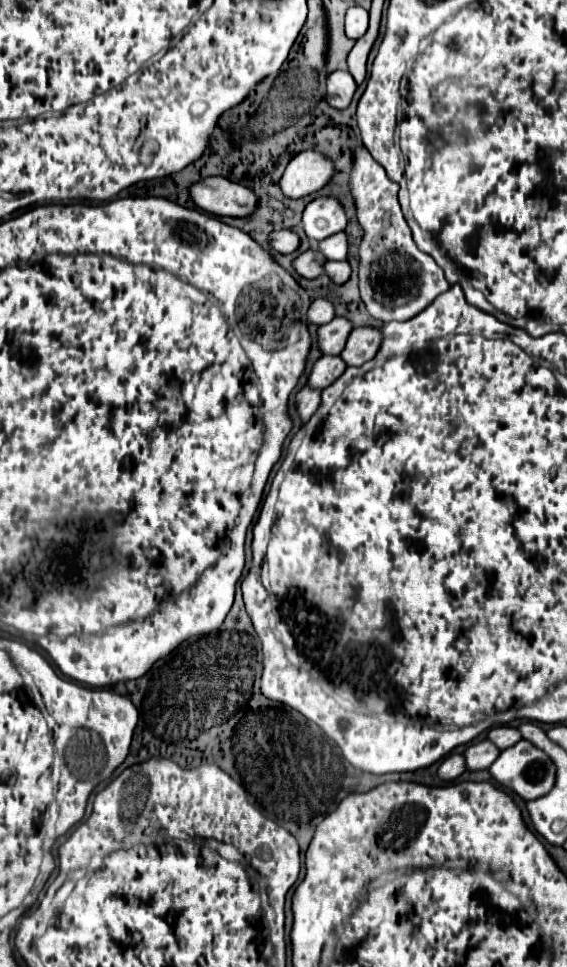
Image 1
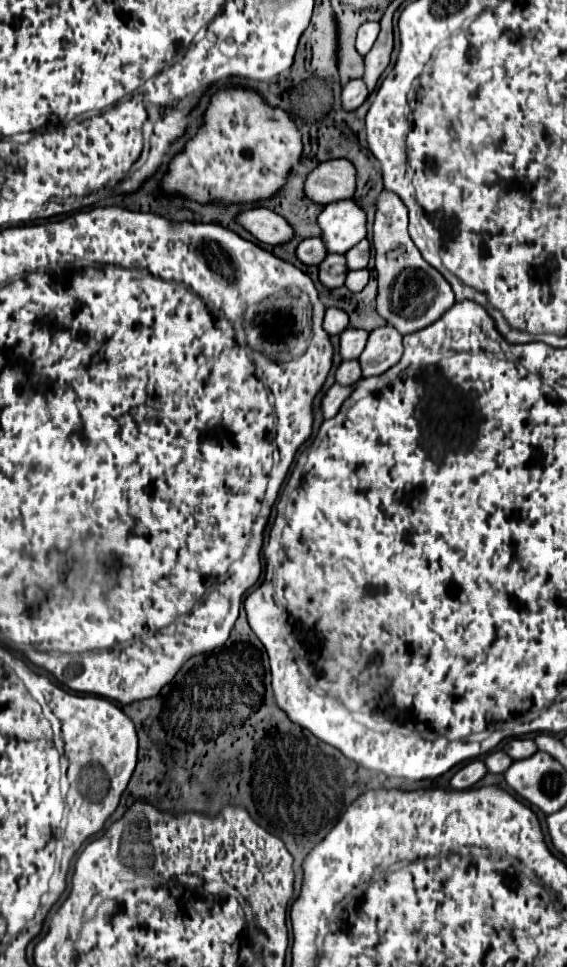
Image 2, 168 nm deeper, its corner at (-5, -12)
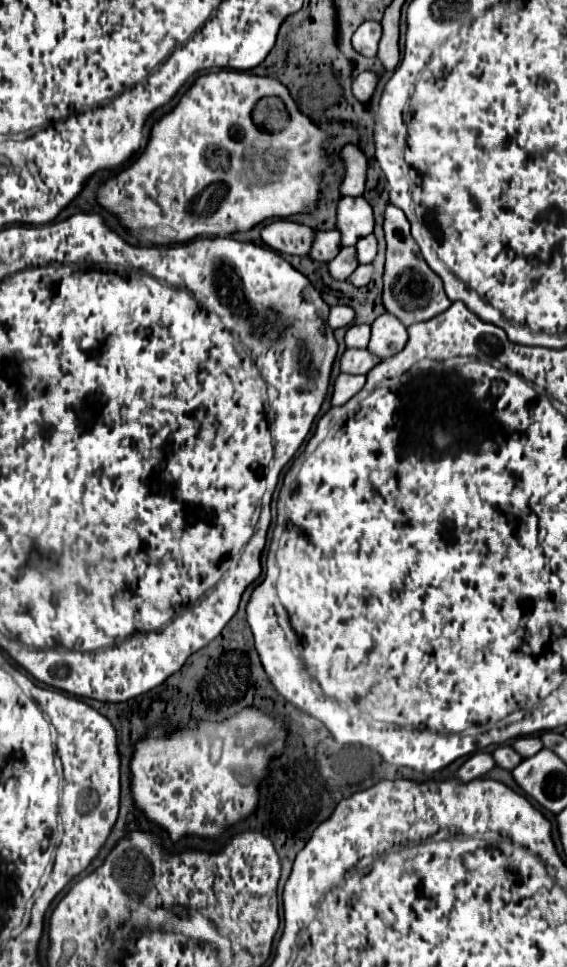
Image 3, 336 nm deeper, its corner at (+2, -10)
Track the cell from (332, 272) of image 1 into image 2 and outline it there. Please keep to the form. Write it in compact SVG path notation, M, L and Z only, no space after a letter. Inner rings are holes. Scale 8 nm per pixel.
M352 270L346 276L346 288L352 292L360 292L368 284L368 278L370 278L368 270Z

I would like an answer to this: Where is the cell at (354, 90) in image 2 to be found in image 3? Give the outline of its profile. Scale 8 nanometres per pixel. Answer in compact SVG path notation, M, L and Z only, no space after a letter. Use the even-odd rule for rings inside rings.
M361 72L353 80L353 84L351 84L351 92L353 92L353 96L359 102L367 102L371 98L375 86L377 86L377 74L373 74L373 72Z

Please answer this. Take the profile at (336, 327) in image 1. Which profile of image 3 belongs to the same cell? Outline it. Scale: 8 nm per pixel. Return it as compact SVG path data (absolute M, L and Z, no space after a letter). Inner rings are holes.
M353 324L345 334L345 344L347 344L347 348L367 348L369 336L371 336L371 328L369 326Z

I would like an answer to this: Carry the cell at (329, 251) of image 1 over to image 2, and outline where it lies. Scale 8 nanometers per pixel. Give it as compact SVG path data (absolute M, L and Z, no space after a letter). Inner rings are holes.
M368 240L358 242L354 248L350 248L346 252L346 258L348 258L348 268L350 270L366 268L368 266L368 260L370 260L370 242Z

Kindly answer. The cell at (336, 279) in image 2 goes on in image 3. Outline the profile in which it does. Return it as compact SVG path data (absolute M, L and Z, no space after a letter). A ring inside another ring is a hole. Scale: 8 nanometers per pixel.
M341 248L339 254L327 262L329 274L335 280L347 280L351 276L351 272L357 268L357 260L355 260L355 248Z

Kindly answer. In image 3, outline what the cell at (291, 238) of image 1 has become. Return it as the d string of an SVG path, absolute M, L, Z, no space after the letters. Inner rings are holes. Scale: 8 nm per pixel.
M329 230L329 232L315 232L311 250L309 250L309 258L317 260L317 262L327 262L331 258L337 256L341 244L339 244L339 232L337 230Z

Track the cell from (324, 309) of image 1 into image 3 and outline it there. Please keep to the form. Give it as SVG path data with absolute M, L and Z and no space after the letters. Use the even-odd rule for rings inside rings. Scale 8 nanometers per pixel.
M333 306L329 310L329 318L327 318L327 324L335 330L335 328L341 328L341 326L349 326L353 322L355 314L351 312L351 308L347 306Z

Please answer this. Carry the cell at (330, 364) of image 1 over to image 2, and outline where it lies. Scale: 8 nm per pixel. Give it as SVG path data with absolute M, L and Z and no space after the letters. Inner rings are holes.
M344 360L340 364L340 368L336 370L336 382L342 386L354 384L362 378L362 370L360 370L360 362L358 360Z

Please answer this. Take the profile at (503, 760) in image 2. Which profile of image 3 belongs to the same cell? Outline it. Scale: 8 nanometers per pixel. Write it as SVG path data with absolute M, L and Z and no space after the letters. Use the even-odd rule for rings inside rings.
M499 746L493 752L493 760L495 760L497 766L501 766L505 770L513 770L521 762L521 756L511 746Z

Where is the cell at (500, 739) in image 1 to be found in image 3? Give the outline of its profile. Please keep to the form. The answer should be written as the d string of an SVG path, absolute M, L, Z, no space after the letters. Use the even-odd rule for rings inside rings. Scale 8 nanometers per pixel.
M521 736L521 738L513 740L511 746L513 746L515 752L519 752L521 758L529 758L529 756L537 754L543 748L543 744L541 744L541 740L537 736Z

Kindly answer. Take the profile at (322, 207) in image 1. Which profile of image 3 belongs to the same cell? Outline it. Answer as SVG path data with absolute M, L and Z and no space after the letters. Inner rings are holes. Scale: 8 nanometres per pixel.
M343 196L337 202L335 224L341 234L341 246L355 246L359 238L373 232L373 210L363 196Z

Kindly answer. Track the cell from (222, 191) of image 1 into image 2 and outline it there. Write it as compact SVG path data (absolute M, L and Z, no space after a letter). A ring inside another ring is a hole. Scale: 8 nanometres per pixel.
M252 208L238 214L238 222L260 242L270 246L288 244L294 236L294 230L290 230L290 224L278 216L276 212L268 208Z

